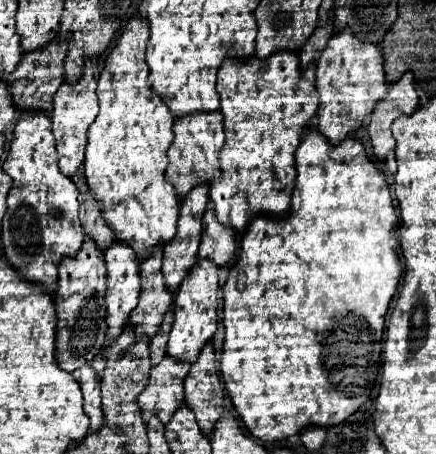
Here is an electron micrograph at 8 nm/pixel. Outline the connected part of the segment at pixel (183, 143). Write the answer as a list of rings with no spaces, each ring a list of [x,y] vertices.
[[[194,113],[190,117],[176,119],[174,123],[174,143],[168,149],[170,165],[166,171],[166,179],[174,185],[176,195],[180,201],[190,193],[190,189],[220,179],[220,149],[224,145],[224,131],[222,131],[222,113]]]

